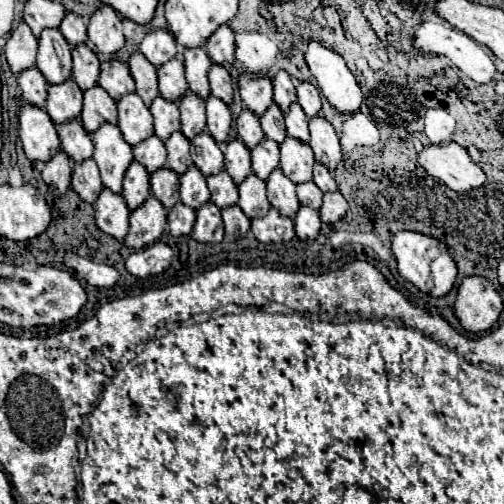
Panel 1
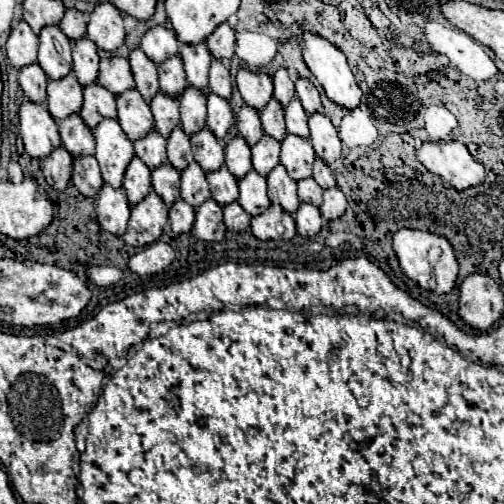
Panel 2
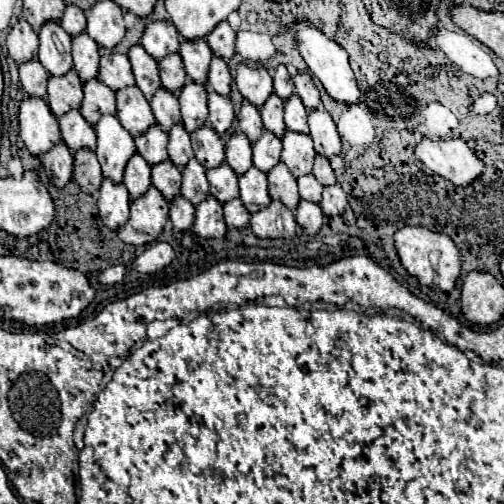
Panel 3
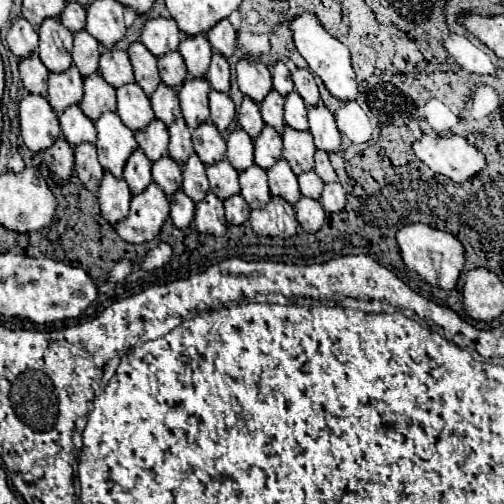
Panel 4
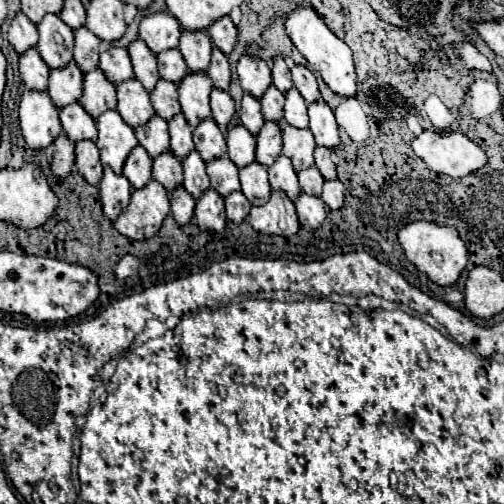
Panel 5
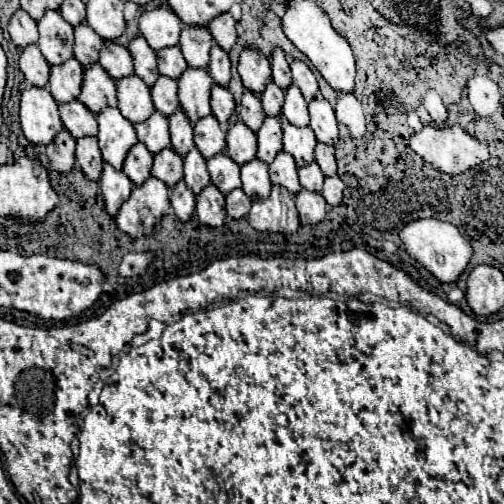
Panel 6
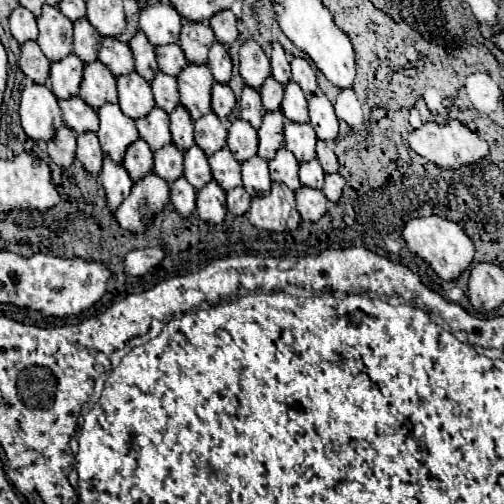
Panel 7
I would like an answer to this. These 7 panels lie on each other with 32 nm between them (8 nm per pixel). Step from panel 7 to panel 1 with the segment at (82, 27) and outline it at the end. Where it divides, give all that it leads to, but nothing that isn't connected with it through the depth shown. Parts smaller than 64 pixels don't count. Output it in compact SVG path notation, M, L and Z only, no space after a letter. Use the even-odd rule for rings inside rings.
M82 44L82 46L72 48L72 60L74 60L72 78L78 84L78 88L82 92L86 92L88 88L94 88L100 74L100 62L96 54L90 50L90 46Z

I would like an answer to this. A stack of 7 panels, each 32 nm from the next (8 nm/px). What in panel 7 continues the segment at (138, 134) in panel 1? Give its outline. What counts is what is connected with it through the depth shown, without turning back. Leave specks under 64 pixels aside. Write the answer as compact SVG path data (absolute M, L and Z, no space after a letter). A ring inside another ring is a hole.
M136 72L118 78L118 106L124 116L138 120L148 116L154 108L154 98L150 84Z

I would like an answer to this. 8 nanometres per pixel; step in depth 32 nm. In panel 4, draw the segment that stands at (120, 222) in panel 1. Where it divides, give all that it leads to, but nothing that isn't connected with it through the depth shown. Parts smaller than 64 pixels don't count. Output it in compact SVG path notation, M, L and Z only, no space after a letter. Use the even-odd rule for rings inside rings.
M106 174L98 188L98 204L102 218L116 226L124 216L128 216L128 204L130 204L130 190L124 180L114 178L112 174Z

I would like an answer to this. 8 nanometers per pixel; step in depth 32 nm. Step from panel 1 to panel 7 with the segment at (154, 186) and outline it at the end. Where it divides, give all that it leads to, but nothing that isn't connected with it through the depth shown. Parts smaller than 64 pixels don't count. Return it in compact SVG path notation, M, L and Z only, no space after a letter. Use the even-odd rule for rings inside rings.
M168 144L154 152L152 172L170 184L182 176L182 158L182 152L174 144Z

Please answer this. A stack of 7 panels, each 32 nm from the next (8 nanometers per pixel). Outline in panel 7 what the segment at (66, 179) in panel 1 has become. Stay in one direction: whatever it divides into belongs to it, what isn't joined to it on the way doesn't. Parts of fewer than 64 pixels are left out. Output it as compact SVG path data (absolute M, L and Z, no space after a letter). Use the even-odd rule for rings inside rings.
M62 126L56 136L48 142L46 148L48 156L52 162L60 168L70 168L74 162L74 152L76 152L76 136L68 126Z

